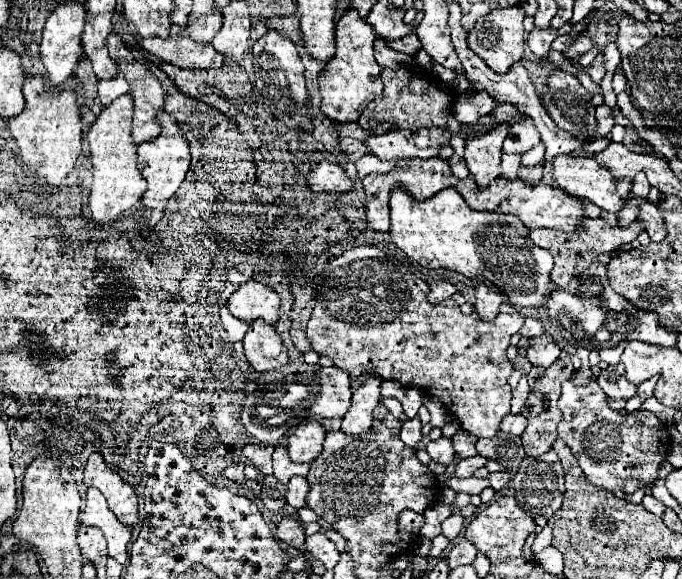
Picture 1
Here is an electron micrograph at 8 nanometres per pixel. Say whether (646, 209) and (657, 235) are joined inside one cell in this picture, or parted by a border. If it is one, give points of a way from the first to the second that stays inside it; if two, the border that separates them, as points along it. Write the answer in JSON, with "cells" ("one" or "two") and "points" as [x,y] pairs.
{"cells":"one","points":[[660,233]]}

